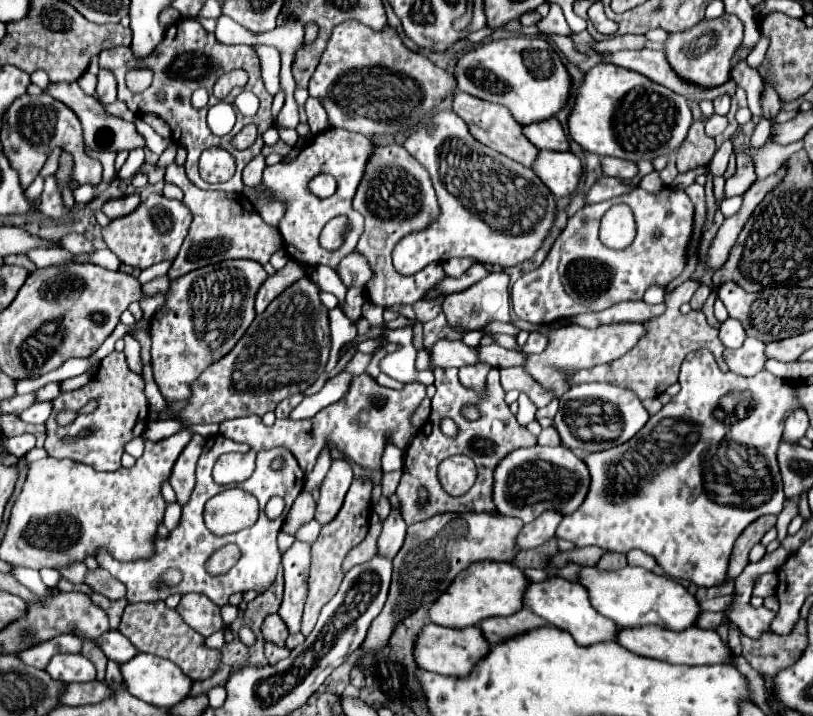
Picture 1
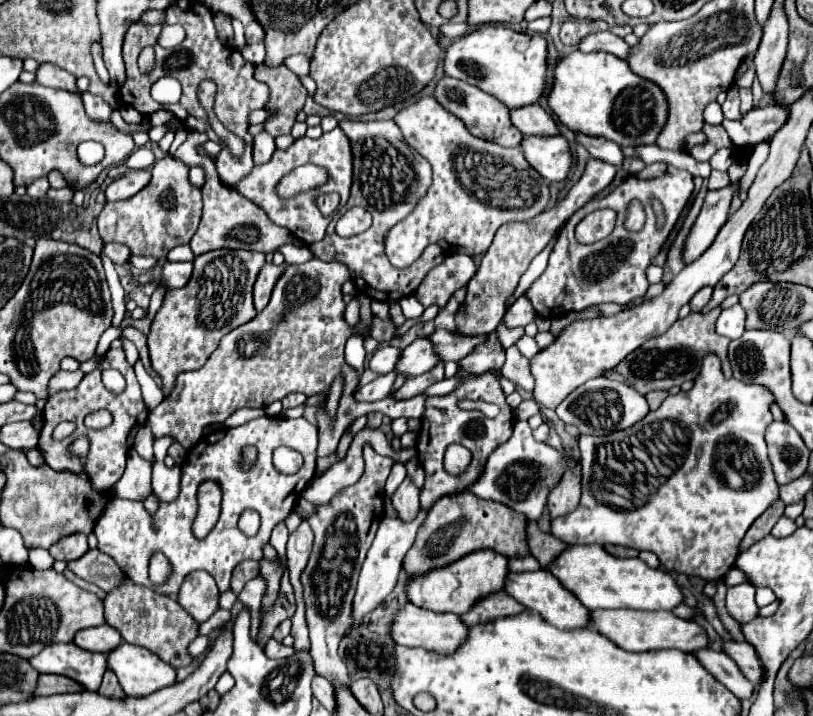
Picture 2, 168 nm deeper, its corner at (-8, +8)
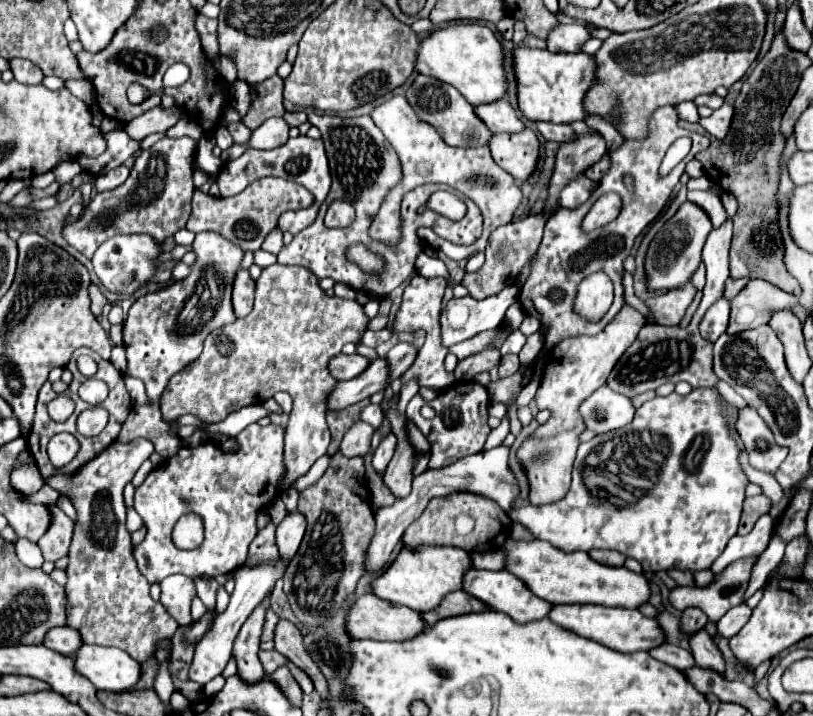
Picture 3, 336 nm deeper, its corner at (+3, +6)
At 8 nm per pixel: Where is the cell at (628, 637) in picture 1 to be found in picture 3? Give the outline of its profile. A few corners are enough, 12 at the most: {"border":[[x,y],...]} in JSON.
{"border":[[552,605],[548,619],[614,651],[664,643],[638,609]]}

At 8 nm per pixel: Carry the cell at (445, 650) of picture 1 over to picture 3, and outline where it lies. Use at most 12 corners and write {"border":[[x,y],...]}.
{"border":[[368,593],[346,615],[350,639],[406,641],[420,613]]}

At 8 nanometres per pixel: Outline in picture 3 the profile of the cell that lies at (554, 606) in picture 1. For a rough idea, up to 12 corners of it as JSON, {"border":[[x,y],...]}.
{"border":[[470,569],[462,589],[516,623],[552,605],[508,571]]}

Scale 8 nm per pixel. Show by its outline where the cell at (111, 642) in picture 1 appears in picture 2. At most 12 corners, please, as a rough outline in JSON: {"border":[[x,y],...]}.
{"border":[[109,625],[83,629],[73,639],[87,651],[111,653],[121,635]]}

